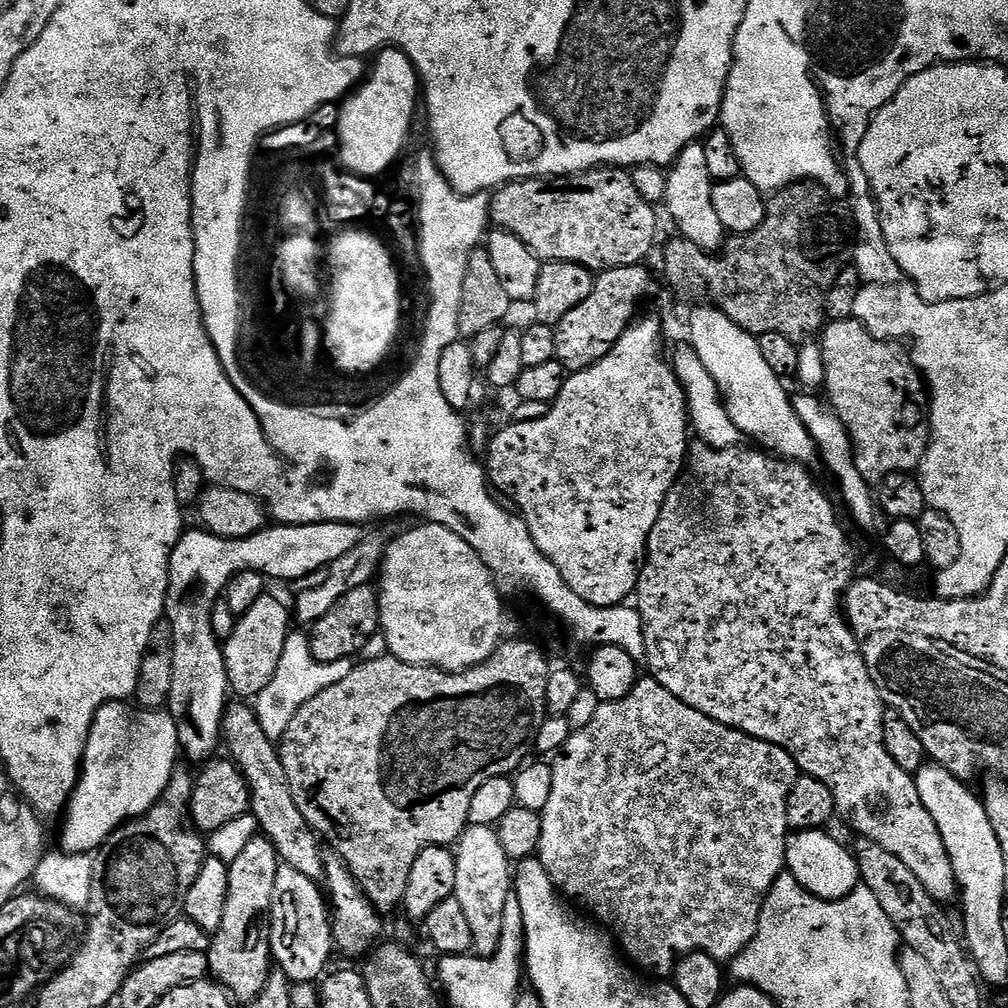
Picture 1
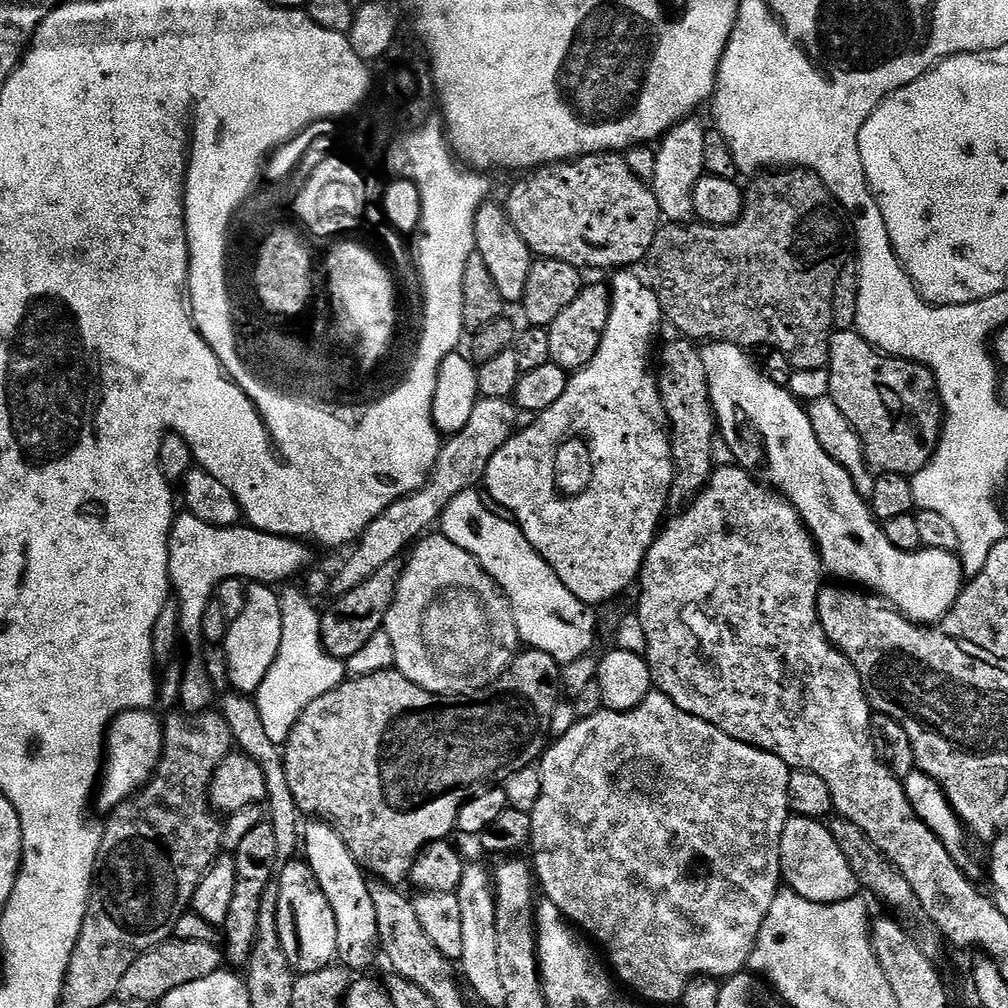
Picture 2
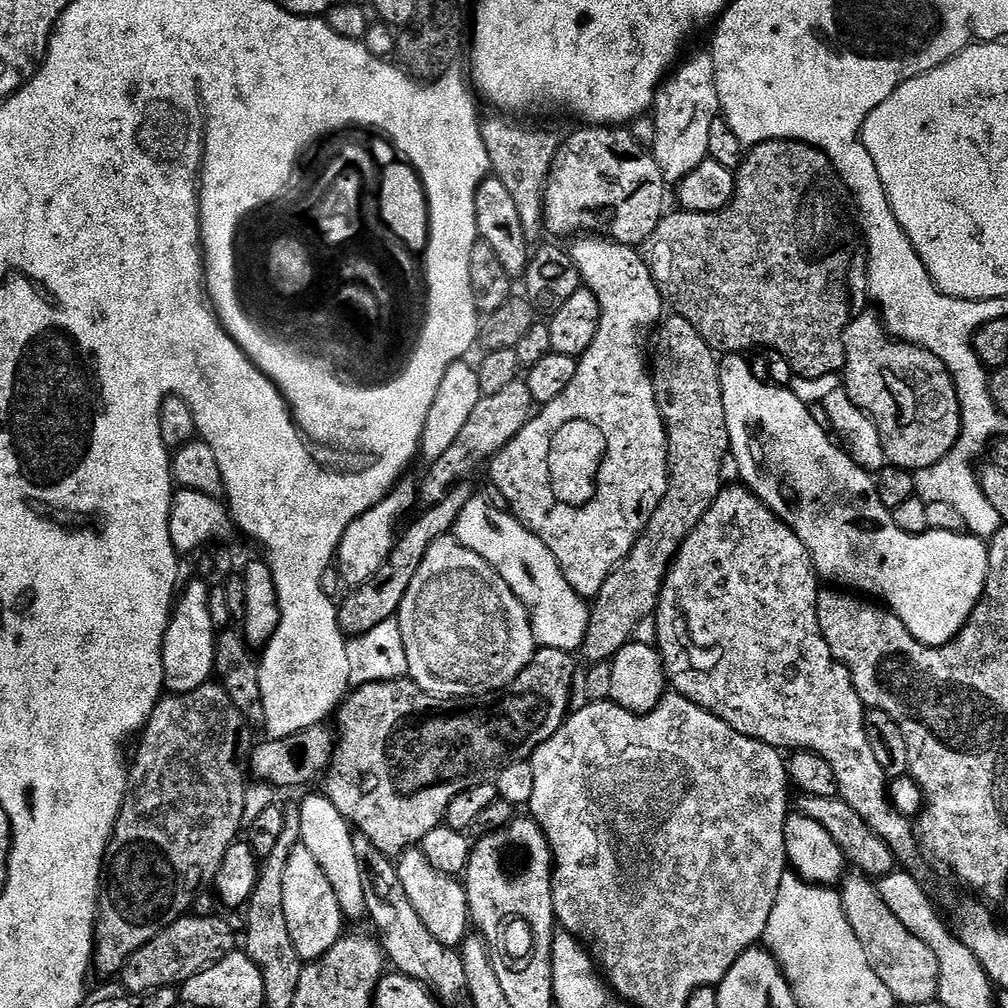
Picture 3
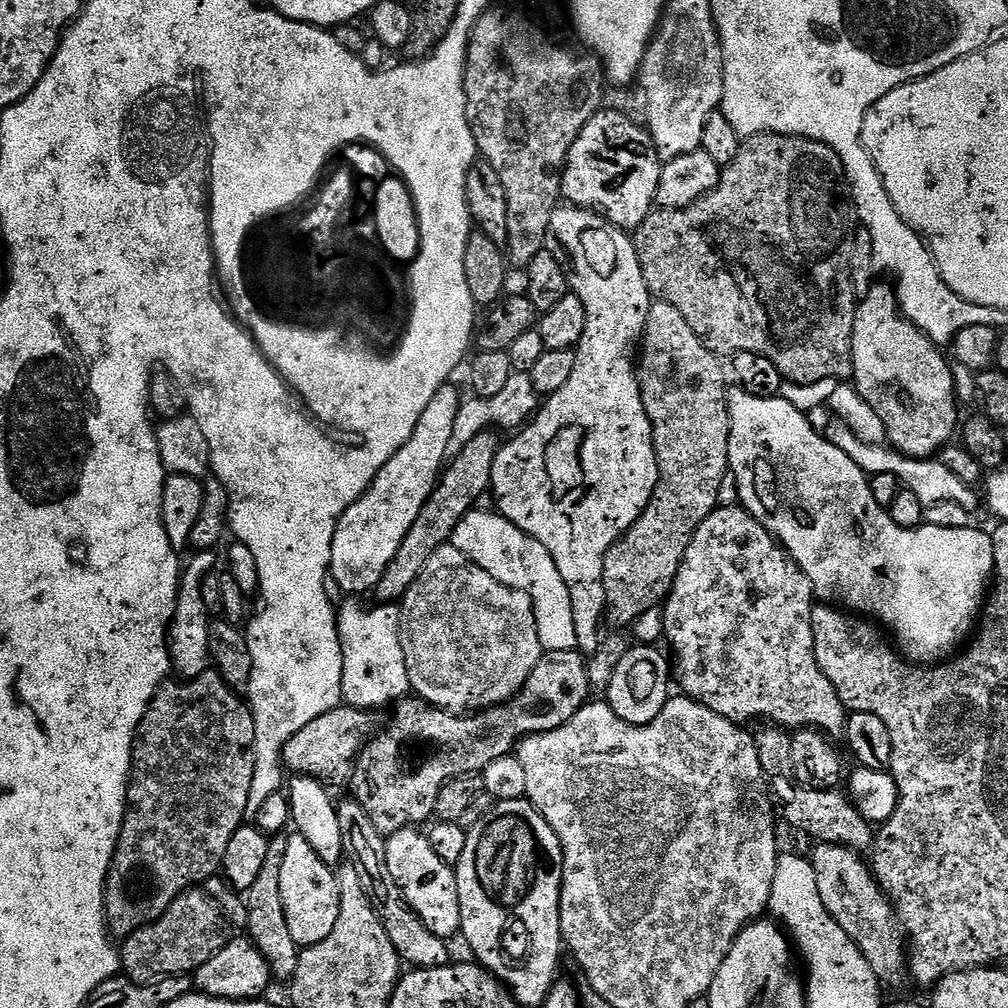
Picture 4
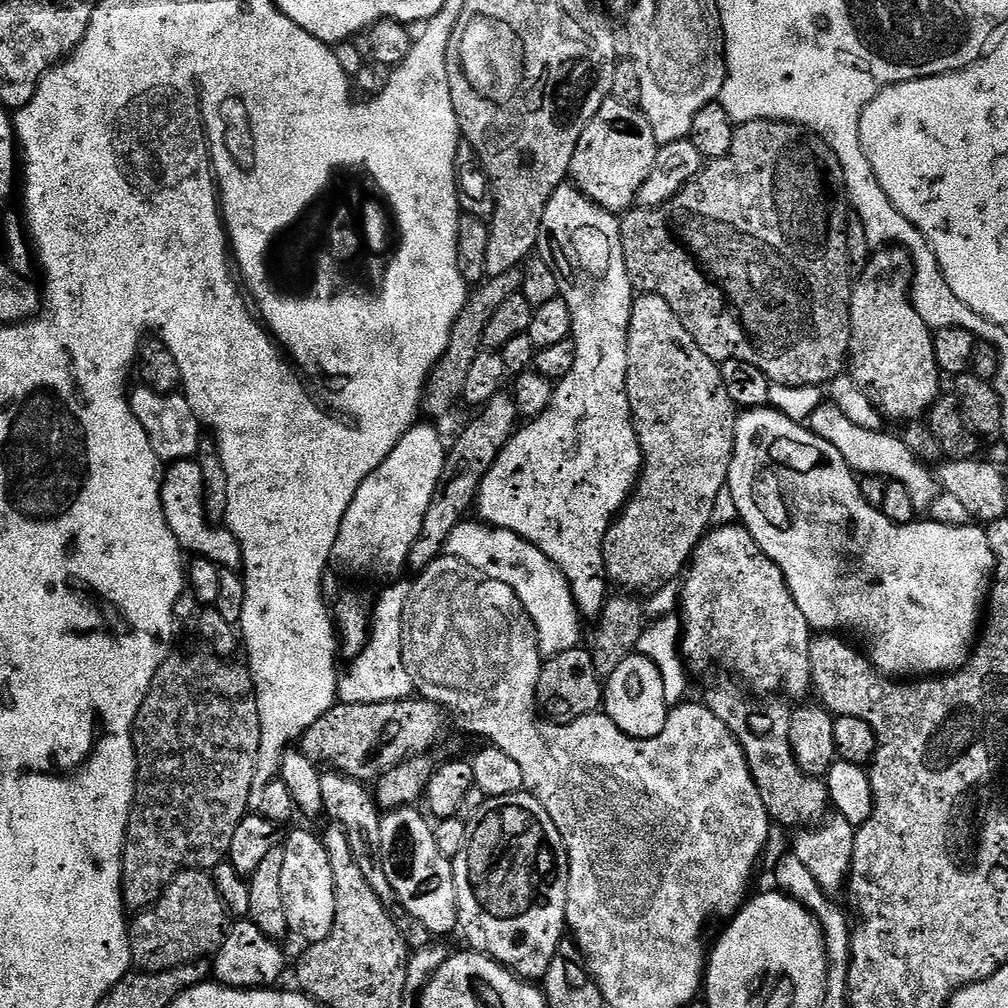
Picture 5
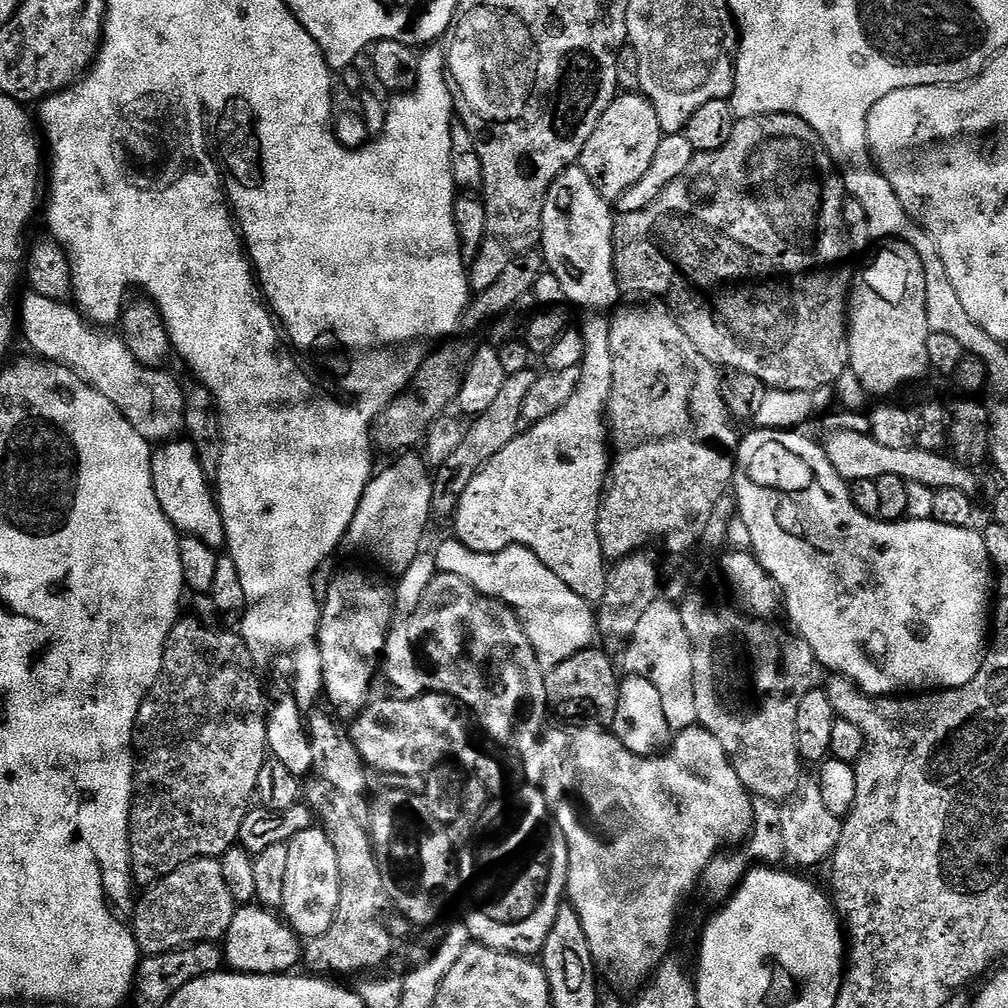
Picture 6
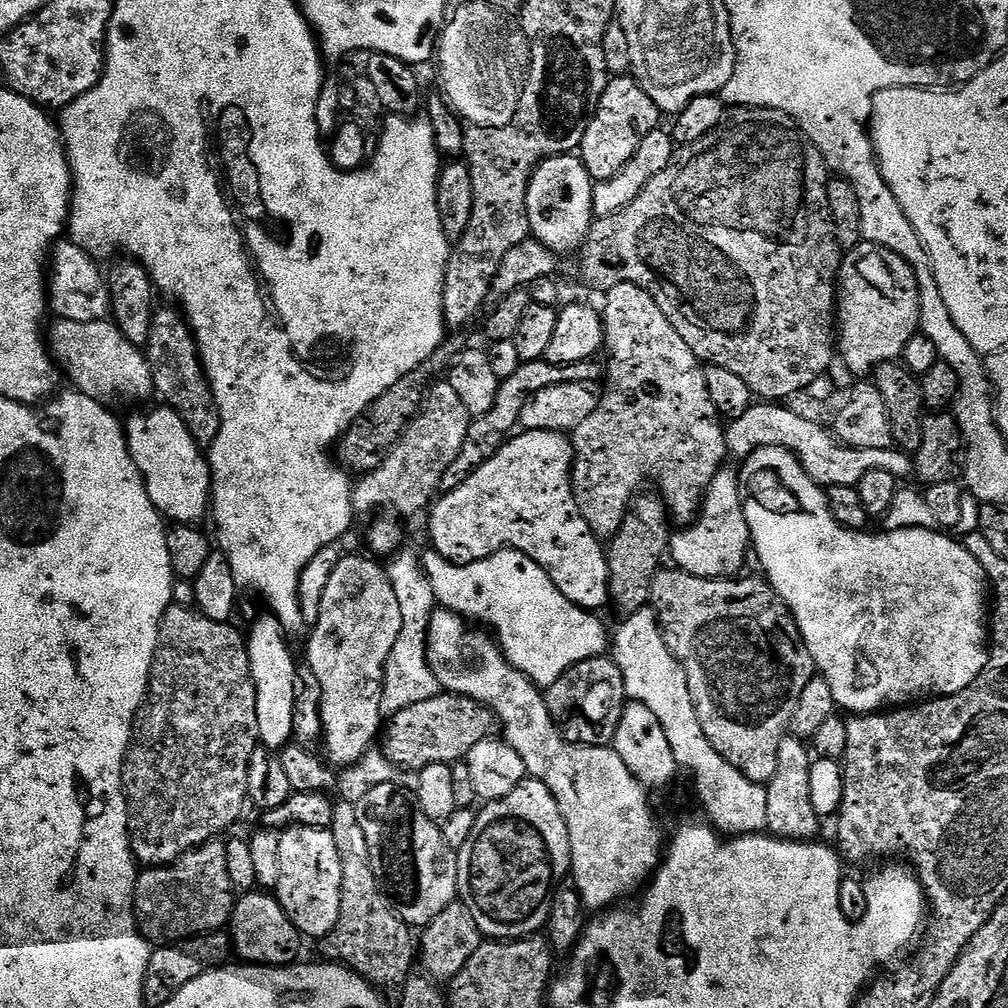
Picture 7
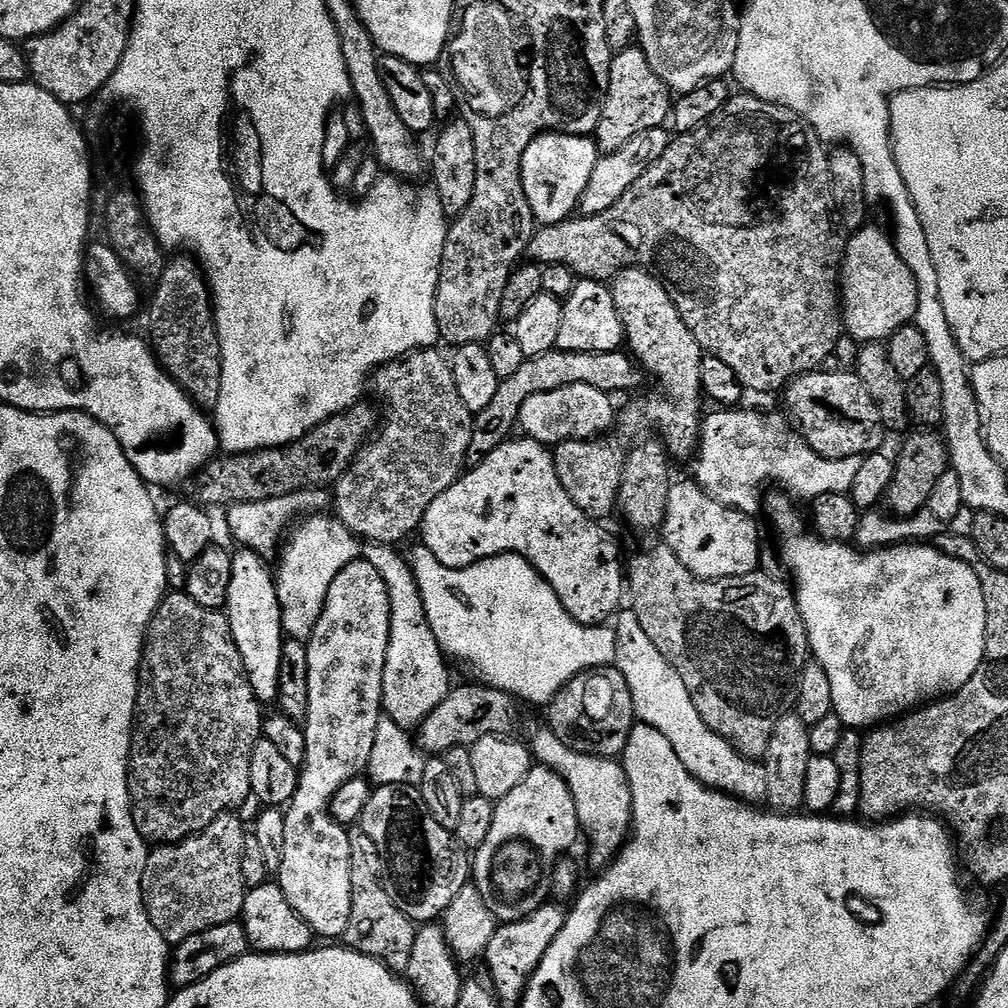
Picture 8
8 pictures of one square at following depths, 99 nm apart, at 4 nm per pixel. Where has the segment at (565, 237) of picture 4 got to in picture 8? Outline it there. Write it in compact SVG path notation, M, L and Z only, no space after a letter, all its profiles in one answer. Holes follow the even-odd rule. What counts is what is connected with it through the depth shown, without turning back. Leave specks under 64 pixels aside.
M546 132L536 136L526 154L522 154L520 177L530 210L541 225L561 224L579 209L586 182L594 172L598 159L595 139L586 136L566 136L563 132ZM509 439L508 443L498 446L498 450L494 450L494 454L487 456L477 468L465 471L455 484L449 486L442 494L438 494L438 498L434 498L434 502L430 502L430 510L426 510L424 520L418 529L418 536L424 539L421 540L423 547L428 548L430 554L434 554L434 558L438 558L438 562L442 562L442 566L447 568L468 568L479 560L485 560L491 556L501 556L507 552L516 552L531 562L542 574L542 578L546 578L546 582L550 582L554 594L558 594L558 602L562 602L564 609L579 624L603 625L605 622L611 621L621 611L620 599L625 599L626 596L626 568L622 560L620 564L620 548L612 541L612 536L604 529L603 523L592 520L586 514L582 514L582 510L578 510L578 506L574 506L570 494L566 494L562 482L558 482L558 472L554 466L552 452L545 445L539 444L537 440L516 439Z

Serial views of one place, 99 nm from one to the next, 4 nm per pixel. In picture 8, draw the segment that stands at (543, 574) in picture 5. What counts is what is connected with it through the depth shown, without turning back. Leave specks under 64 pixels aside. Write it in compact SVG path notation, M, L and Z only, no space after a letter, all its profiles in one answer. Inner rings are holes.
M417 546L410 555L410 563L412 572L416 575L418 582L418 590L422 594L422 606L426 610L426 618L430 624L430 630L434 632L434 638L438 642L438 646L444 651L445 657L451 658L453 661L461 660L464 664L472 667L472 672L477 681L487 684L490 688L497 688L503 692L509 692L517 701L525 700L528 704L541 704L547 706L551 704L552 699L561 692L566 686L566 682L570 682L578 674L589 672L591 668L606 668L616 663L616 629L612 626L593 626L591 624L579 624L576 619L562 606L562 602L558 602L558 594L554 594L554 590L550 586L550 582L546 582L546 578L542 578L542 574L531 564L526 558L522 558L516 552L507 552L501 556L491 556L485 560L479 560L476 564L471 564L468 568L447 568L442 566L442 562L438 562L438 558L434 558L434 554L430 554L430 550L423 546Z

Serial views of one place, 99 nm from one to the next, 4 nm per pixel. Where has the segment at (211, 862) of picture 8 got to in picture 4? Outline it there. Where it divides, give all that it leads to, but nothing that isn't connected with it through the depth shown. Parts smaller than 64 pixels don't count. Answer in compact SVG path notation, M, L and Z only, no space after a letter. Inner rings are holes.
M189 890L172 903L162 918L140 928L123 941L120 948L122 972L135 984L149 986L165 978L194 974L206 966L206 962L210 962L218 950L225 948L229 939L230 933L224 925L224 916L219 906L204 890Z

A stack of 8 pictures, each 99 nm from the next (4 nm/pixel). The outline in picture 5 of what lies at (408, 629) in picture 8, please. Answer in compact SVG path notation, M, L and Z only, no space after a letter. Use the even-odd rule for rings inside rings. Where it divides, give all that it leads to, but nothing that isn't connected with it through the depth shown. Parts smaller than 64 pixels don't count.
M392 582L387 585L388 588L380 597L376 600L376 608L371 609L370 615L372 618L372 631L368 634L368 641L366 646L362 650L362 654L355 656L353 660L347 665L348 669L343 669L342 675L338 680L338 700L342 704L385 704L386 702L394 702L395 700L406 700L413 695L414 689L412 683L410 682L410 674L406 674L406 666L404 665L404 659L402 658L402 634L404 633L404 611L406 610L406 602L410 598L412 593L412 584L406 582L406 584L396 584L400 582Z

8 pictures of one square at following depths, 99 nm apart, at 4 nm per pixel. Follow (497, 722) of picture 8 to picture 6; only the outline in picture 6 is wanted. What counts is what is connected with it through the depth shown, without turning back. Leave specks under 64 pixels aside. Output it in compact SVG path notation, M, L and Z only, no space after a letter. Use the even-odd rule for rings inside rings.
M431 690L425 691L423 696L414 698L391 698L392 700L376 700L365 707L359 716L351 721L350 739L358 750L365 765L373 773L385 772L388 776L417 776L423 778L433 772L440 764L451 761L468 744L468 720L465 709L460 701L452 696Z

